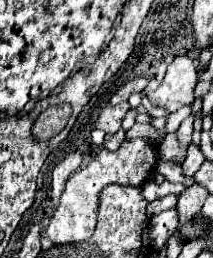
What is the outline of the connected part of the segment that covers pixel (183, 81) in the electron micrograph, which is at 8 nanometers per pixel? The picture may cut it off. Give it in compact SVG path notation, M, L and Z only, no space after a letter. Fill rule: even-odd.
M177 55L169 63L161 85L155 91L147 93L147 97L155 107L177 111L185 103L189 105L193 101L195 83L197 83L195 63L185 55Z

